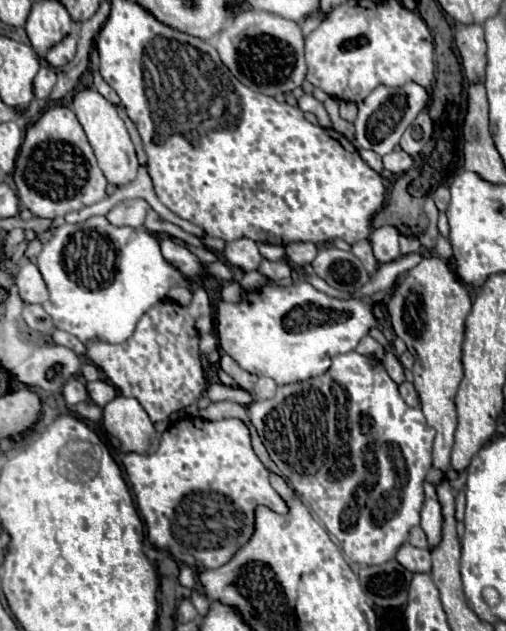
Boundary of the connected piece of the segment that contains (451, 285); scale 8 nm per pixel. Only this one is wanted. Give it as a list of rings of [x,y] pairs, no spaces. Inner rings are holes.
[[[438,255],[422,257],[422,261],[414,269],[410,269],[406,273],[406,277],[396,285],[396,291],[394,291],[392,299],[386,305],[390,323],[396,331],[396,335],[406,343],[408,351],[416,359],[416,363],[412,367],[414,387],[418,391],[418,397],[420,397],[420,403],[422,403],[422,413],[424,413],[428,425],[436,429],[434,449],[432,449],[432,467],[442,471],[444,475],[450,469],[450,453],[452,453],[452,445],[454,445],[454,431],[456,431],[456,425],[458,425],[454,397],[458,393],[458,385],[460,385],[462,375],[464,375],[462,339],[464,339],[464,331],[466,331],[464,323],[466,323],[466,315],[470,313],[470,307],[472,307],[472,303],[470,303],[470,295],[468,295],[466,285],[462,283],[462,279],[458,279],[456,271],[444,259],[440,259]]]

